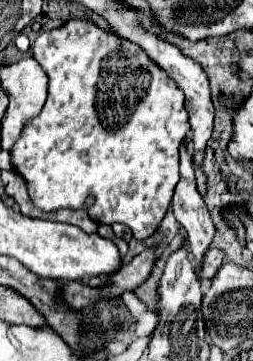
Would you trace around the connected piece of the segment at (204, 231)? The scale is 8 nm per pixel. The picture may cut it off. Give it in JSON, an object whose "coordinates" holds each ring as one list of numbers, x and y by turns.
{"coordinates":[[184,144,180,148,180,180,174,188,172,208,174,208,176,220,188,232,188,246,200,266,200,262,214,238,214,224,212,224,208,208,196,188,192,152]]}

